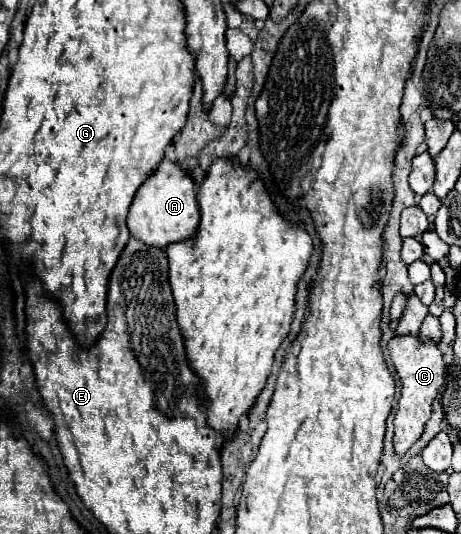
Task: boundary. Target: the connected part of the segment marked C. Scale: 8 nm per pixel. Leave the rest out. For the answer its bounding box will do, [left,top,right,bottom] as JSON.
[389,336,445,458]

